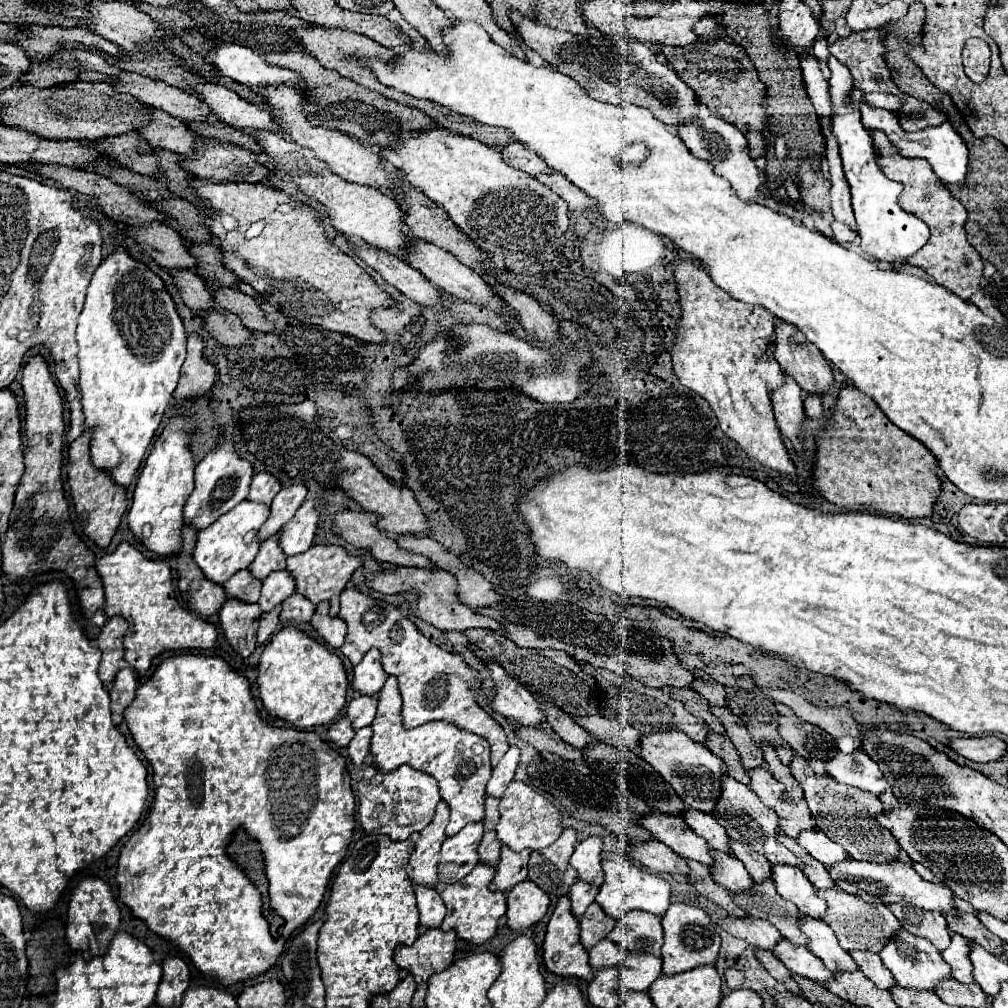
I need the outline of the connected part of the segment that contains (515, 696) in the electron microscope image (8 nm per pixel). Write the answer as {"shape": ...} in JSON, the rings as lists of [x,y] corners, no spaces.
{"shape":[[[485,662],[485,666],[491,670],[491,680],[495,684],[495,696],[489,702],[491,708],[515,722],[521,722],[523,726],[539,726],[545,716],[533,694],[515,682],[499,664]]]}

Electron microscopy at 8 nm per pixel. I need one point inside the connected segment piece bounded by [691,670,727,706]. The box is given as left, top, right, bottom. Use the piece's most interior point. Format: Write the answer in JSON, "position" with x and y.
{"position":[713,692]}

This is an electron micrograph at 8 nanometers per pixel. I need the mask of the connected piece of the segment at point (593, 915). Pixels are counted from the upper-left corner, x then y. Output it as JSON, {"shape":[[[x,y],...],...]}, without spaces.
{"shape":[[[593,902],[587,908],[587,912],[579,918],[579,926],[581,926],[581,944],[585,948],[591,948],[599,940],[607,938],[607,934],[615,926],[615,920],[607,918],[607,914],[603,912],[603,908],[597,906],[597,902]]]}

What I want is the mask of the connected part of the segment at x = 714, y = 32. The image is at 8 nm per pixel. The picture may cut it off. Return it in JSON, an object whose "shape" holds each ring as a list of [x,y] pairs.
{"shape":[[[703,18],[703,22],[695,24],[695,32],[699,34],[699,38],[709,38],[709,36],[725,38],[725,30],[723,26],[719,26],[719,18]]]}

